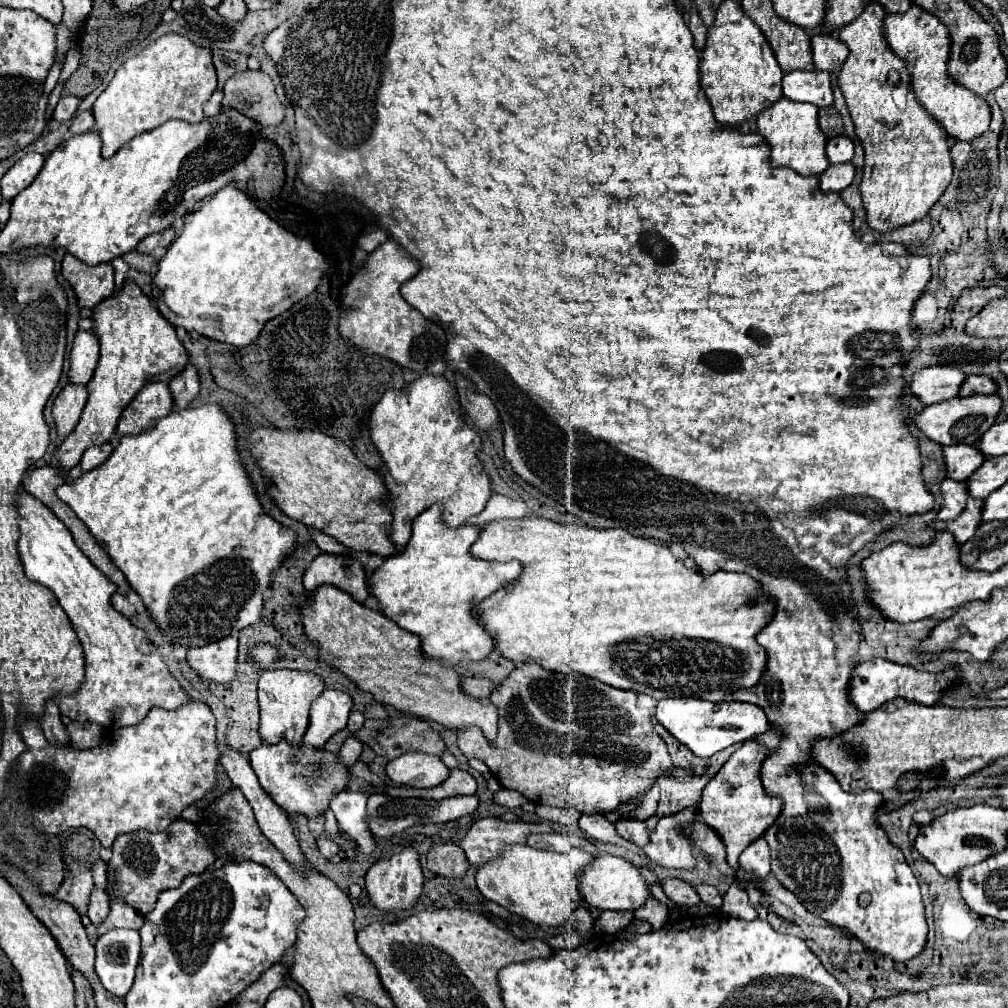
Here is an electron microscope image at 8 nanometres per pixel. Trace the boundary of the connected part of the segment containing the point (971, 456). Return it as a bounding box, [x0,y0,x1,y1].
[941,445,985,481]

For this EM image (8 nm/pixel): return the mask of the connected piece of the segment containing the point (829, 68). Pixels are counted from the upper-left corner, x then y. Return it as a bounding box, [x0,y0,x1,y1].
[811,33,849,73]

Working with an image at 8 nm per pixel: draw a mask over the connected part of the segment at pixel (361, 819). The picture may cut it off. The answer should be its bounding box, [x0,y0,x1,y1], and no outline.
[329,791,375,847]

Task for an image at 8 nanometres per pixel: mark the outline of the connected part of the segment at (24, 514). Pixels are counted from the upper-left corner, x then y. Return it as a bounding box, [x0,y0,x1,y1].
[15,487,189,729]

